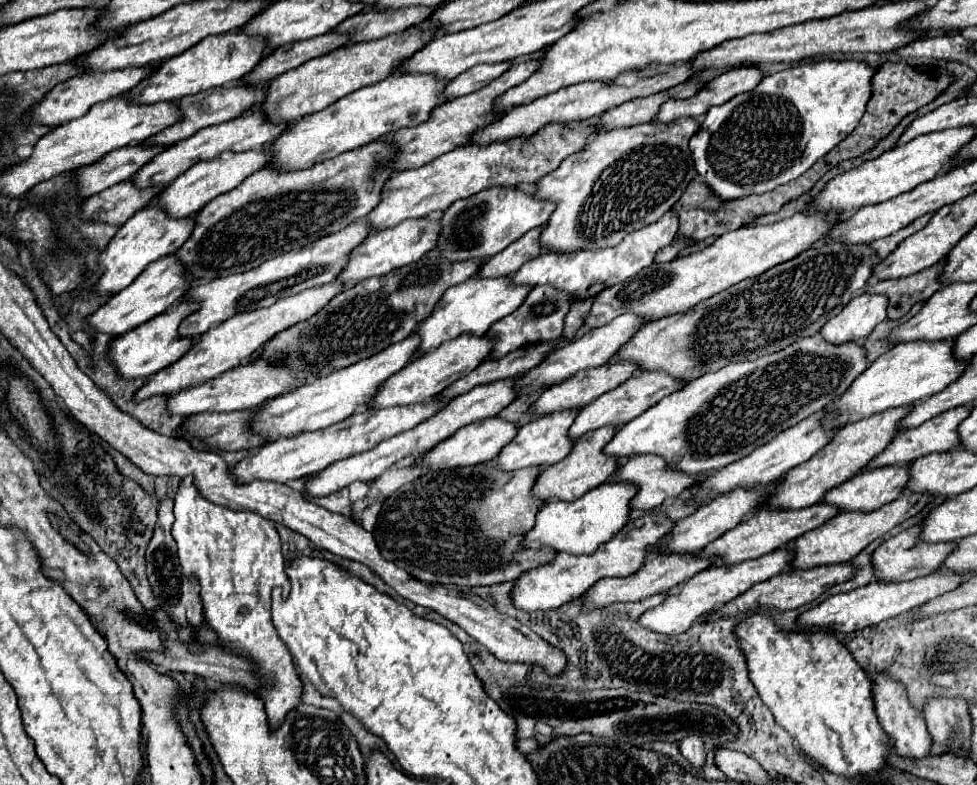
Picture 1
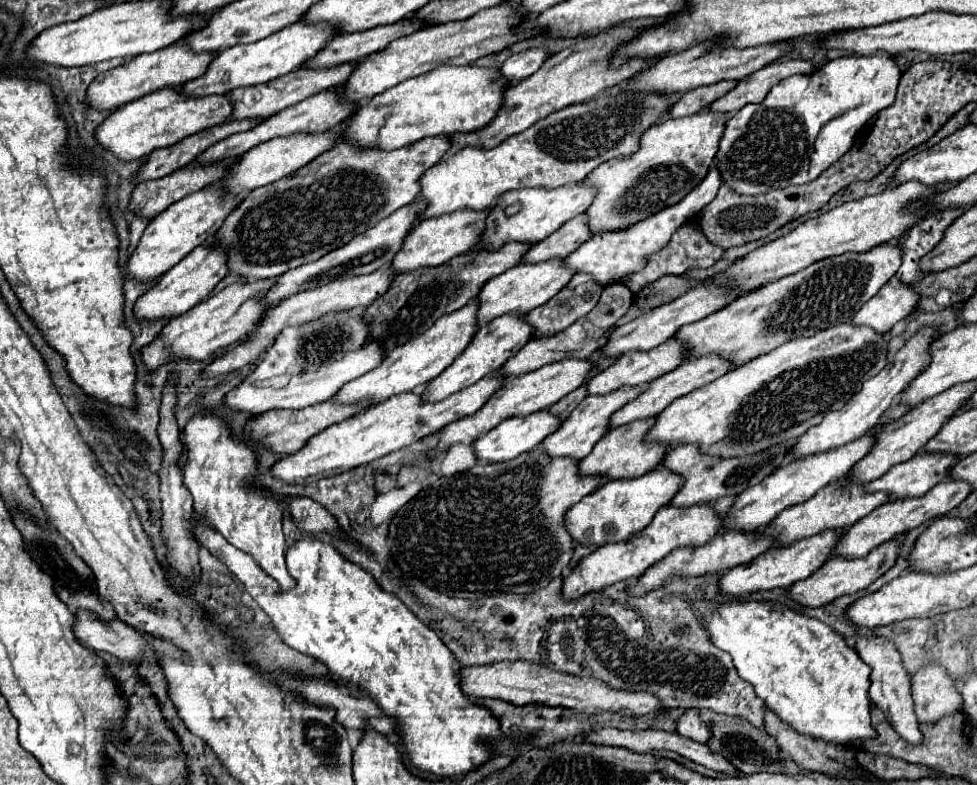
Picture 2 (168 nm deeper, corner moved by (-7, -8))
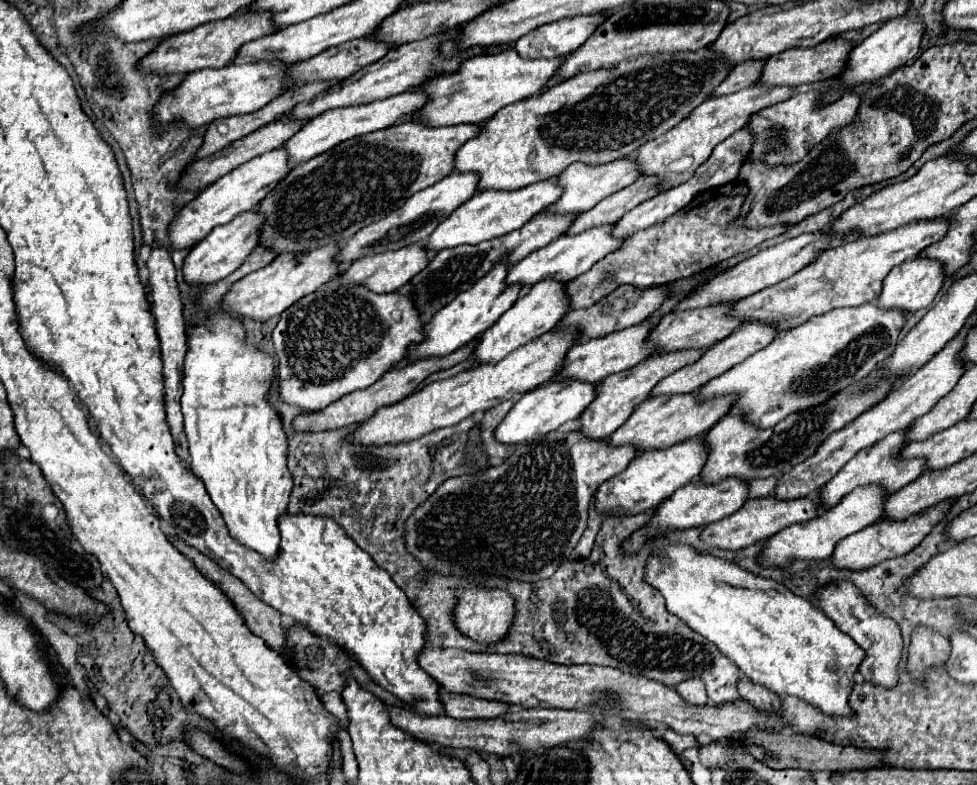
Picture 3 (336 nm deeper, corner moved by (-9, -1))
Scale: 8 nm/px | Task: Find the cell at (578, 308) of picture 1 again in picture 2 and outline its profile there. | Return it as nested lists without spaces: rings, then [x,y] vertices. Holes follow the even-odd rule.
[[[610,284],[602,296],[600,296],[600,302],[596,304],[596,308],[584,316],[582,320],[574,322],[572,326],[568,326],[566,330],[554,334],[554,336],[540,336],[536,340],[530,340],[516,356],[512,356],[504,366],[502,366],[502,372],[506,376],[520,376],[520,374],[526,374],[526,372],[532,372],[532,370],[538,370],[546,364],[552,364],[552,362],[560,362],[564,358],[590,358],[592,352],[596,352],[598,348],[602,348],[606,342],[608,342],[608,336],[610,332],[614,330],[616,322],[630,310],[634,302],[634,296],[632,292],[622,286],[622,284]]]

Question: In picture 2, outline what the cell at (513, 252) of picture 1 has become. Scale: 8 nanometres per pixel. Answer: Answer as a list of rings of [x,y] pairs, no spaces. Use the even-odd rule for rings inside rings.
[[[586,214],[576,216],[574,220],[566,222],[546,240],[534,244],[522,262],[544,262],[552,258],[566,258],[570,252],[580,248],[586,240],[592,238],[592,230],[588,226]]]

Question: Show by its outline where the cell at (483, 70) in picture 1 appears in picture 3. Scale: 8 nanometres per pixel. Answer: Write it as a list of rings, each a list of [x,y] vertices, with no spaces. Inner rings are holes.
[[[592,13],[542,25],[518,41],[518,53],[524,59],[566,57],[572,53],[572,49],[578,49],[588,39],[600,21],[604,21],[602,15]]]

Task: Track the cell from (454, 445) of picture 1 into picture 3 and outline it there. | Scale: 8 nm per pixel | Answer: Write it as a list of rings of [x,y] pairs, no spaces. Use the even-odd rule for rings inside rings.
[[[564,381],[564,383],[546,383],[522,395],[522,399],[508,411],[502,423],[496,427],[494,437],[504,445],[520,445],[524,441],[532,441],[536,435],[544,435],[556,431],[562,423],[574,421],[580,413],[590,405],[594,397],[596,385],[584,381]]]

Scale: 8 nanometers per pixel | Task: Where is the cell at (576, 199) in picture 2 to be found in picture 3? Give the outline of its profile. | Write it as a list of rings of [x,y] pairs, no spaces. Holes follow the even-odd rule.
[[[618,159],[606,165],[598,165],[598,167],[590,167],[590,165],[572,165],[568,169],[564,169],[564,173],[560,173],[558,177],[558,187],[564,189],[560,199],[550,205],[546,209],[546,213],[556,213],[556,215],[580,215],[588,209],[592,209],[598,201],[602,201],[604,197],[632,185],[638,179],[638,171],[636,165],[630,159]]]

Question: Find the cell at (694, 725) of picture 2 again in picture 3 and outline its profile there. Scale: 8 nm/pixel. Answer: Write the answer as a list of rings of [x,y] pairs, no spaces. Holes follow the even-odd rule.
[[[688,679],[688,681],[682,681],[676,685],[676,691],[680,693],[680,697],[684,697],[684,701],[688,701],[690,705],[696,705],[696,707],[702,707],[706,705],[706,689],[704,689],[704,683],[700,679]]]

